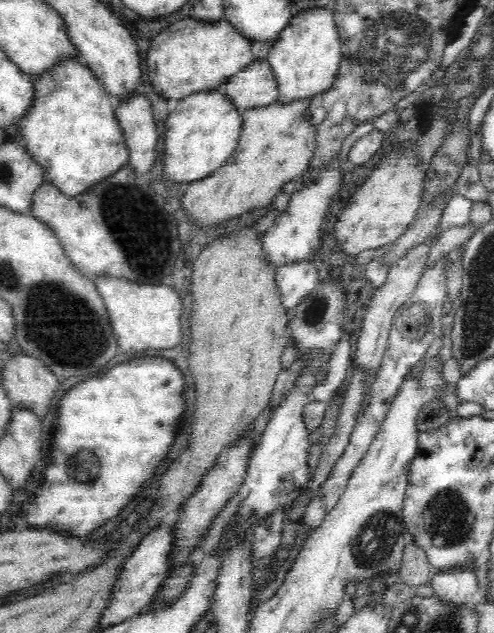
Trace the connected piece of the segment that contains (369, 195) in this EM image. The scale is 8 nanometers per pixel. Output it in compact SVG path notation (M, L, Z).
M410 151L410 153L402 153L402 157L400 159L389 159L390 156L399 156L397 155L386 155L386 161L378 162L373 167L371 167L371 175L367 177L367 180L362 183L362 186L346 201L346 205L342 207L342 211L336 215L336 221L334 221L334 239L336 239L336 245L338 245L338 249L344 253L344 255L348 255L348 257L356 257L363 254L364 251L374 251L374 249L380 249L380 247L384 247L384 245L388 245L399 239L404 231L408 229L410 223L414 221L417 212L420 210L420 194L421 194L421 183L423 178L424 166L418 160L415 151Z

